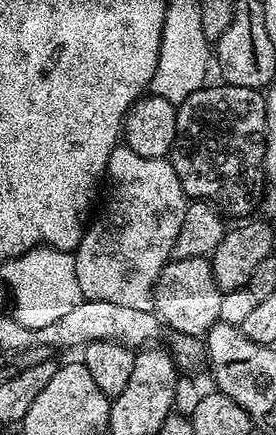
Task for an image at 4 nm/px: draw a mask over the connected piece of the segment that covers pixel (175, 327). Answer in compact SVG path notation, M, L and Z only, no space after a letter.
M194 256L180 260L171 258L161 272L157 274L156 284L152 287L153 311L172 333L180 332L199 338L218 321L223 296L224 292L217 286L217 282L211 273L211 261L208 257Z

